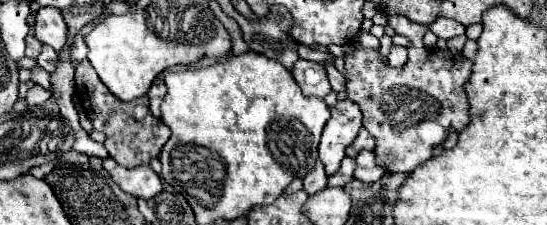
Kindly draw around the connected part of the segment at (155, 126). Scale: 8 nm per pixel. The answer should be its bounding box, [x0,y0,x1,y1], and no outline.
[75,59,171,167]

